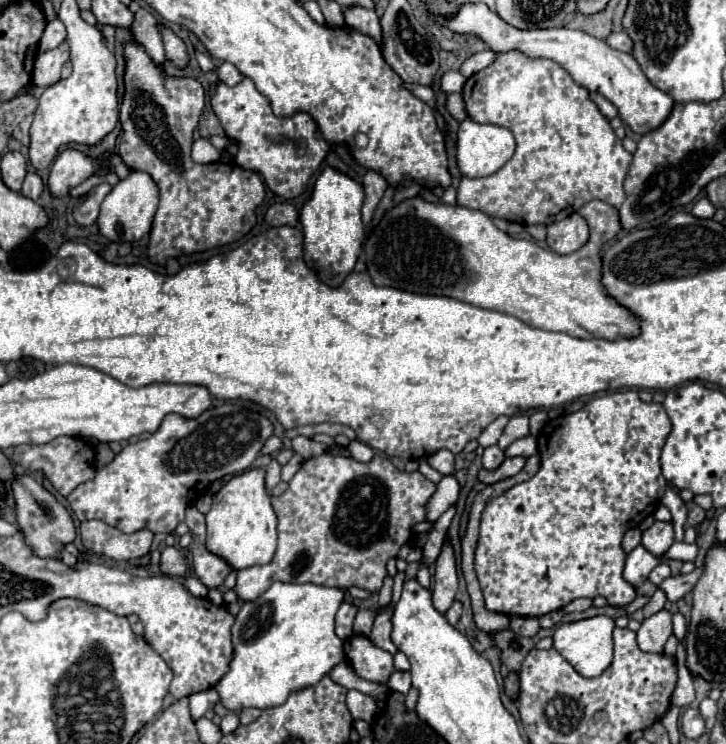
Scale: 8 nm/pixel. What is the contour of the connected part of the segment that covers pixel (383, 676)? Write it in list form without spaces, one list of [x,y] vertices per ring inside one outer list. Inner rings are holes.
[[[352,635],[344,641],[344,655],[354,673],[362,679],[386,683],[394,671],[392,655],[380,647],[376,647],[364,635]]]

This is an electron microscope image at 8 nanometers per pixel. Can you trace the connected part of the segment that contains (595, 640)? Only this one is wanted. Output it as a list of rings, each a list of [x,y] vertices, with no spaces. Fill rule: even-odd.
[[[596,615],[592,619],[582,619],[574,623],[564,623],[554,633],[554,649],[582,675],[598,677],[613,659],[612,633],[615,623],[606,615]]]

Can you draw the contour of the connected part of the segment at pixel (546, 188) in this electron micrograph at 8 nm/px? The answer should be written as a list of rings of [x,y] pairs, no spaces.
[[[508,51],[496,57],[492,65],[478,71],[464,83],[462,91],[468,117],[476,123],[508,127],[516,139],[516,153],[500,171],[482,179],[462,177],[458,185],[458,205],[484,211],[490,217],[506,221],[524,221],[520,225],[550,225],[572,213],[592,199],[606,201],[614,207],[624,203],[624,177],[632,155],[614,135],[608,119],[598,111],[590,93],[576,85],[570,75],[550,59],[526,59],[520,51]]]

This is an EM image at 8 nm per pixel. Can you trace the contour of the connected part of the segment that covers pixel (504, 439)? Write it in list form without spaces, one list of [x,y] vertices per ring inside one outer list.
[[[516,415],[516,417],[512,417],[510,423],[506,425],[506,429],[504,429],[504,433],[502,433],[500,441],[498,441],[498,447],[506,449],[512,441],[522,439],[522,437],[526,437],[526,435],[530,435],[528,417],[526,417],[526,415]]]

